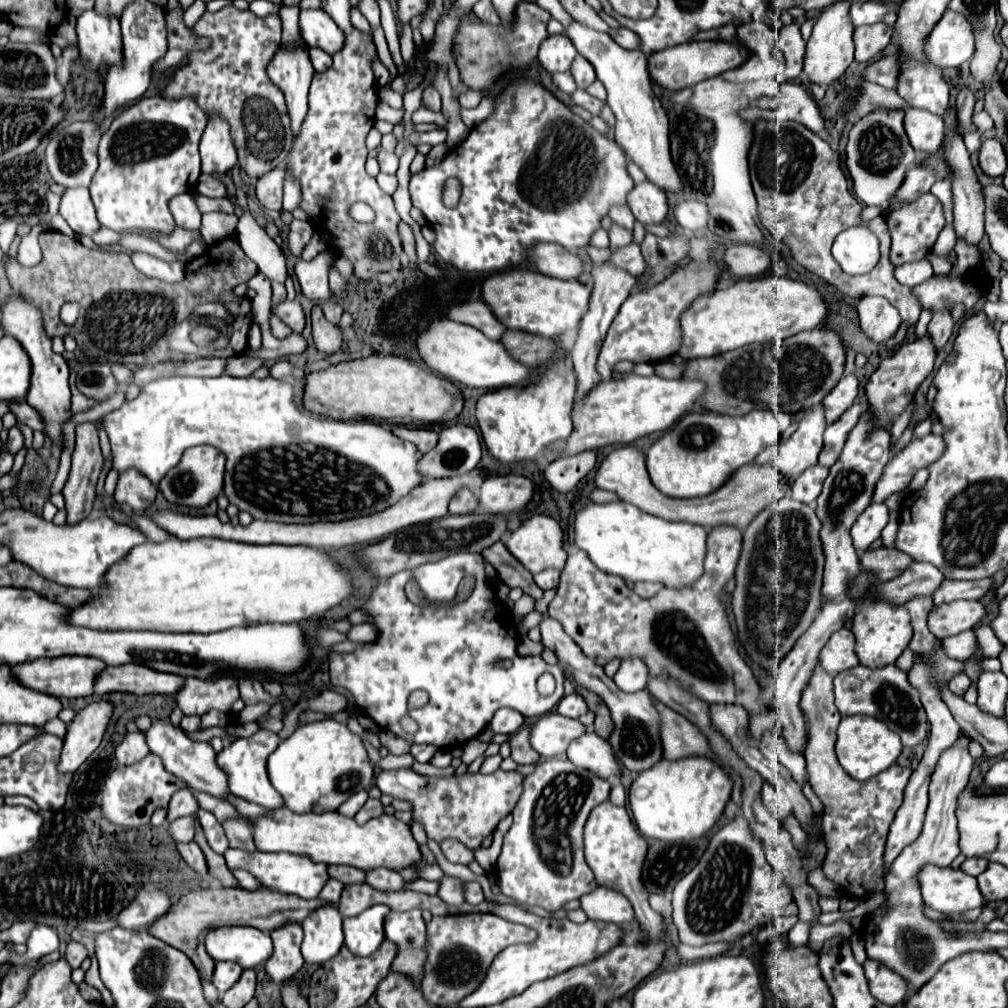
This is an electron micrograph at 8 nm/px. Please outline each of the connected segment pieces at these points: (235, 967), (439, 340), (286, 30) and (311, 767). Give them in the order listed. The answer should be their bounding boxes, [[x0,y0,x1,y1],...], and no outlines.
[[213,962,243,994],[415,318,529,390],[279,6,299,42],[269,718,375,812]]

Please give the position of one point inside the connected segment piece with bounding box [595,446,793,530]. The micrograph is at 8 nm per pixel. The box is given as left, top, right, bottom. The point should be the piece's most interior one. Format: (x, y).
(752, 488)

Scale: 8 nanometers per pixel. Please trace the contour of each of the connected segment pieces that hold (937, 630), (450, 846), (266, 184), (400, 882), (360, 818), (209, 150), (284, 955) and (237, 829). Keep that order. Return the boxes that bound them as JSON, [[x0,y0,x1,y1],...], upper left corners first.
[[929,600,989,638],[441,840,475,866],[257,168,285,210],[367,868,407,892],[355,798,383,824],[199,114,237,174],[265,924,304,984],[223,820,257,852]]

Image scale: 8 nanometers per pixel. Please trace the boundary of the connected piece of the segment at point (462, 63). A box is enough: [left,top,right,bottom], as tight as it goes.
[457,2,551,90]

